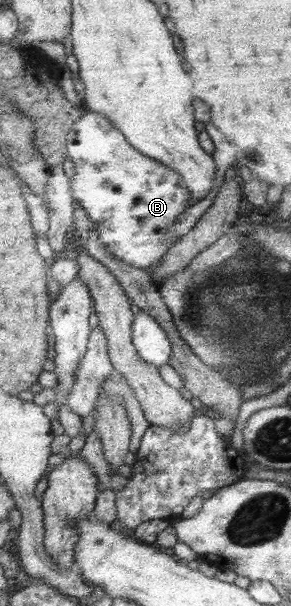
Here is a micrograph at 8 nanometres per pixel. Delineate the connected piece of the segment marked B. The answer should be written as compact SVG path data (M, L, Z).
M85 108L85 112L86 115L72 125L68 140L67 152L76 164L76 175L71 180L73 197L80 202L82 208L86 208L86 212L98 224L97 231L100 233L102 243L111 254L127 264L150 270L158 265L168 250L178 242L174 240L174 236L166 238L166 233L172 225L176 225L178 217L184 211L194 206L194 198L182 175L172 171L170 166L164 166L164 162L158 162L136 150L106 115L97 114L88 108Z

